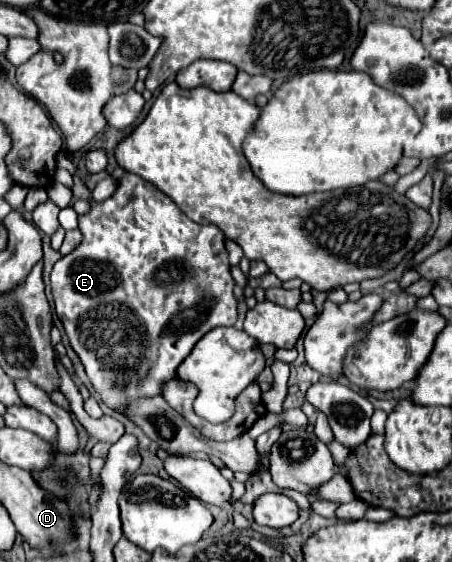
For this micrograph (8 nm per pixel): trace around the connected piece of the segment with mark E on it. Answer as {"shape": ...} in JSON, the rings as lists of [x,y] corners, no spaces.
{"shape":[[[123,174],[121,180],[117,182],[117,190],[107,200],[95,202],[91,198],[89,204],[91,204],[91,210],[87,214],[79,216],[79,230],[83,234],[83,240],[71,254],[67,254],[67,256],[63,256],[55,262],[53,272],[51,272],[51,292],[53,292],[57,316],[63,322],[63,328],[69,336],[71,348],[81,358],[81,362],[85,366],[85,372],[87,372],[93,388],[101,396],[101,400],[109,408],[115,410],[115,408],[121,408],[125,402],[129,402],[129,398],[159,396],[159,386],[163,382],[167,382],[167,378],[175,378],[175,370],[177,370],[179,362],[183,362],[183,358],[187,358],[187,354],[193,350],[195,342],[201,336],[205,336],[211,328],[233,326],[235,324],[235,320],[237,320],[237,300],[233,296],[235,280],[231,276],[231,266],[227,262],[223,232],[217,226],[197,224],[191,218],[187,218],[171,202],[171,198],[167,198],[161,190],[155,190],[155,186],[151,186],[149,182],[143,182],[143,178],[139,178],[135,174]]]}

